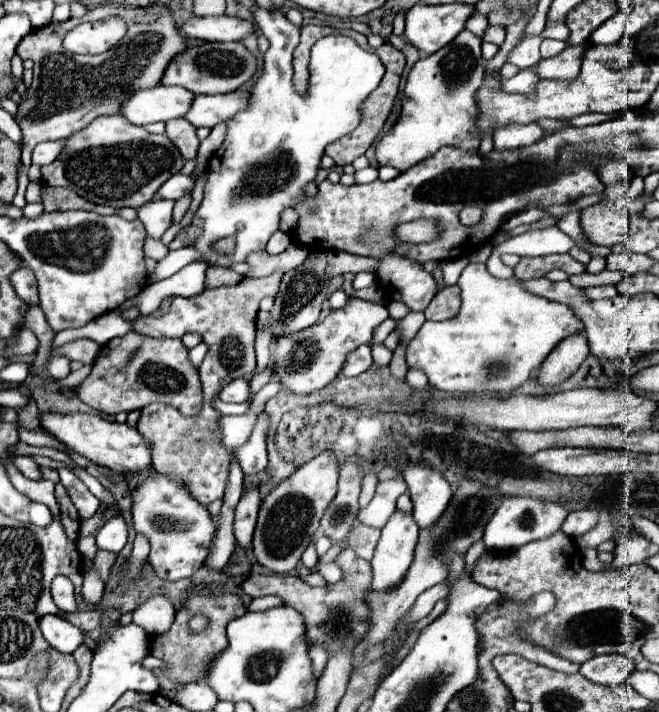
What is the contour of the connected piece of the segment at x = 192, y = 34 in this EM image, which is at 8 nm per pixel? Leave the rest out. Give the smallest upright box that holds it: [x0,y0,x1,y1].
[181,17,253,41]

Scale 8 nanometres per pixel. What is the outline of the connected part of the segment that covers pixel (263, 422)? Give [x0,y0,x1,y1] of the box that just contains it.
[237,413,267,475]

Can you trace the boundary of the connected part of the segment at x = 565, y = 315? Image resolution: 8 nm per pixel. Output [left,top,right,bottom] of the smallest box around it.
[407,263,583,393]

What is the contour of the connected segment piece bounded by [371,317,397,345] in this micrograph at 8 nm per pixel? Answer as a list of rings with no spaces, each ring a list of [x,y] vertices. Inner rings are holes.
[[[385,319],[377,329],[375,329],[375,335],[373,335],[373,341],[371,341],[371,345],[375,345],[375,343],[383,343],[385,341],[385,337],[395,329],[395,325],[397,325],[397,321],[395,319]]]

